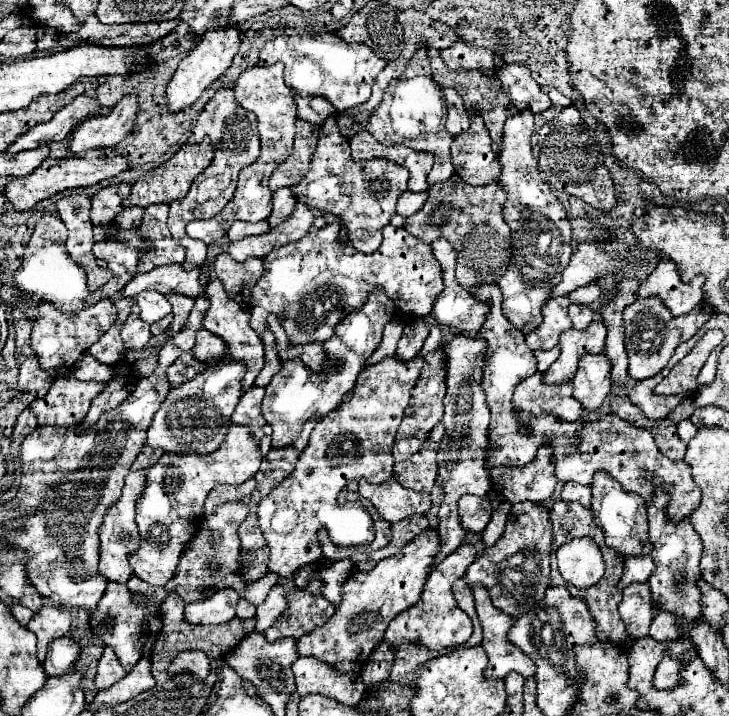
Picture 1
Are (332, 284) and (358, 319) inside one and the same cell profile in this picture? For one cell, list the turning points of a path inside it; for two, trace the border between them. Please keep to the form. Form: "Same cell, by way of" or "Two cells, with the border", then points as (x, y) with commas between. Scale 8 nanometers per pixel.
Two cells, with the border (334, 333), (336, 324), (344, 320), (352, 310), (361, 308), (361, 305), (364, 304), (365, 299), (368, 299), (372, 291)

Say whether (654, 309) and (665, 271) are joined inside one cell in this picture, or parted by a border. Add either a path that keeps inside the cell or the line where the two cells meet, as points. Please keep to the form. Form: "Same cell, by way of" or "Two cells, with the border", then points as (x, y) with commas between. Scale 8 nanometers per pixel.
Two cells, with the border (639, 297), (657, 296), (675, 317), (688, 314), (688, 312), (691, 312), (703, 301)

